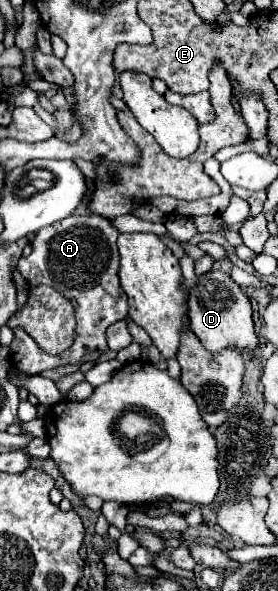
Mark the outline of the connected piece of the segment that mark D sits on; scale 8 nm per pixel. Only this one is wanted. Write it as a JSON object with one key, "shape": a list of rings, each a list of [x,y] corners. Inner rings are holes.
{"shape":[[[207,271],[205,275],[201,275],[201,279],[195,281],[195,285],[187,297],[187,317],[189,317],[189,329],[201,339],[201,343],[211,353],[217,353],[227,345],[235,347],[241,353],[251,351],[259,345],[259,341],[253,333],[249,297],[231,279],[229,273]]]}

